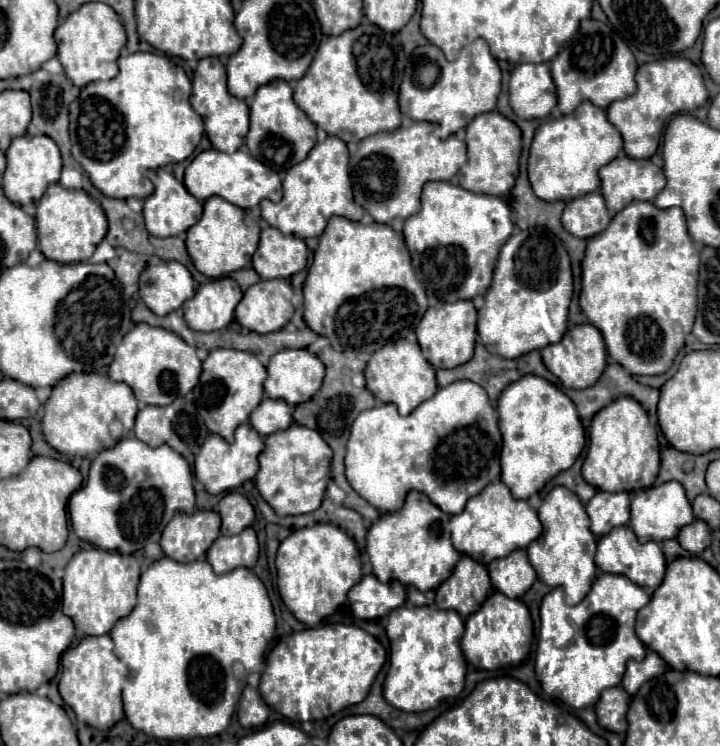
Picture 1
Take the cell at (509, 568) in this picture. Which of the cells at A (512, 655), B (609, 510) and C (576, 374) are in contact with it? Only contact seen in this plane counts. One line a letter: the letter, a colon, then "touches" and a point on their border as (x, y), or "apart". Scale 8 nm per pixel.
A: touches (506, 595)
B: apart
C: apart

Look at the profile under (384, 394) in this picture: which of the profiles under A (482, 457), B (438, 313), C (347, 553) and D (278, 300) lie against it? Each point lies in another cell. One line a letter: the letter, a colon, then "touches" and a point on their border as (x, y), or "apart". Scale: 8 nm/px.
A: touches (397, 406)
B: touches (424, 355)
C: apart
D: apart

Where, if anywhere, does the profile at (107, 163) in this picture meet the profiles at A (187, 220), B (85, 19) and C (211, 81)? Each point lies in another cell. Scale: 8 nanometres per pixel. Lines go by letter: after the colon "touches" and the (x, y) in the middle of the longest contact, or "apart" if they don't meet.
A: touches (152, 181)
B: touches (109, 78)
C: touches (194, 109)

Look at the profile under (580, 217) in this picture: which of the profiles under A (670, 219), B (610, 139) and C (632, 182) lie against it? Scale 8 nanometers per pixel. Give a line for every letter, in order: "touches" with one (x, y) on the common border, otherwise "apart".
A: touches (602, 231)
B: touches (582, 196)
C: touches (605, 203)

